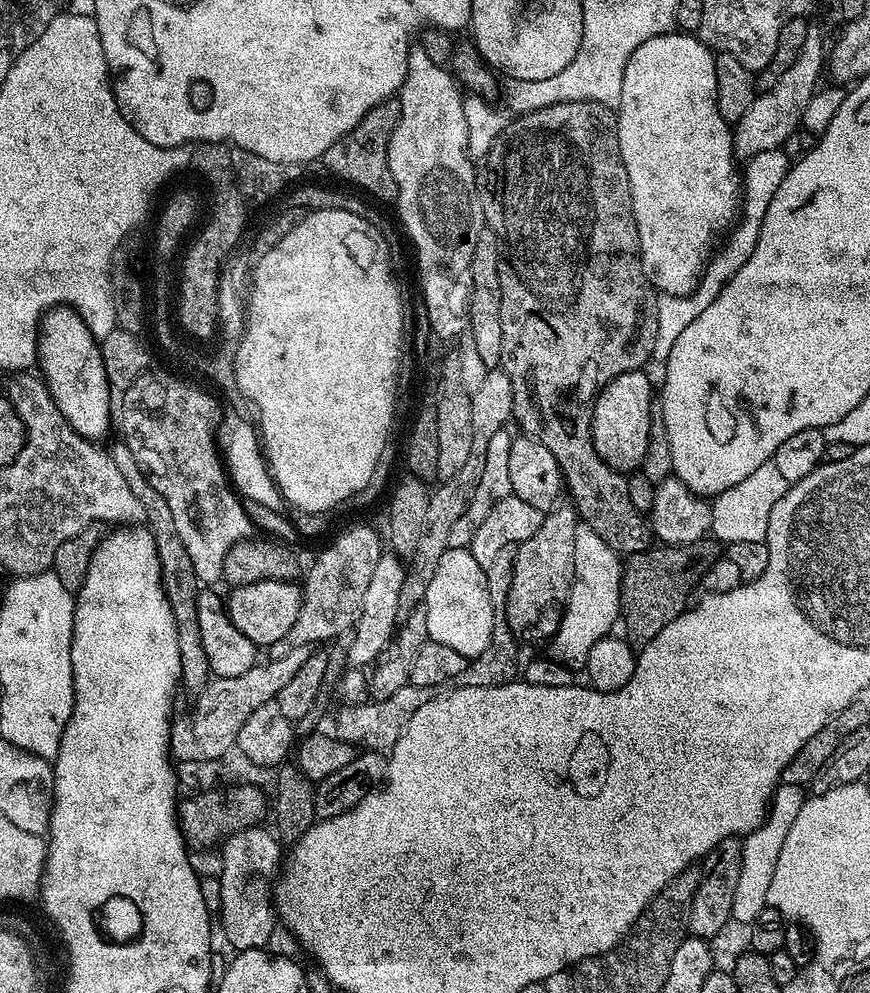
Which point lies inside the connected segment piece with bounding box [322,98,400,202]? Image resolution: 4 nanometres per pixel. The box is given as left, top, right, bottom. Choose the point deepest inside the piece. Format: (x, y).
(360, 157)

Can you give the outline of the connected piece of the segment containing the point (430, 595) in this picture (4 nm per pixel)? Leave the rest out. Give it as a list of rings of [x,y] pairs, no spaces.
[[[446,548],[438,559],[438,568],[434,571],[434,578],[430,579],[422,606],[426,610],[426,630],[431,643],[450,646],[450,650],[458,650],[458,654],[465,658],[481,656],[491,649],[492,627],[498,623],[498,612],[492,606],[492,595],[488,593],[488,573],[474,562],[474,554],[468,548]]]

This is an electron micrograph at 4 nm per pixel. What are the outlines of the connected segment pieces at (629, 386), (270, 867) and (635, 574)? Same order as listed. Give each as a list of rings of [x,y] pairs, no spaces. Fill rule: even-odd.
[[[647,371],[618,374],[605,388],[596,393],[590,408],[594,450],[606,466],[615,472],[631,474],[643,465],[650,434],[650,402],[654,397],[652,380]]]
[[[255,826],[244,829],[236,835],[224,840],[224,861],[220,864],[218,879],[220,882],[220,924],[224,927],[224,936],[232,948],[237,948],[237,953],[248,954],[251,948],[260,948],[272,936],[272,931],[278,928],[278,917],[274,907],[274,881],[278,876],[278,865],[281,863],[280,850],[282,844],[271,831],[269,833],[263,826]]]
[[[705,538],[696,544],[687,544],[684,548],[670,548],[667,546],[653,546],[646,552],[635,552],[633,556],[623,561],[620,574],[620,610],[622,613],[622,628],[626,633],[626,639],[633,646],[643,646],[653,640],[674,618],[681,616],[689,607],[689,596],[695,593],[696,583],[714,566],[714,562],[721,559],[722,548],[715,539]]]

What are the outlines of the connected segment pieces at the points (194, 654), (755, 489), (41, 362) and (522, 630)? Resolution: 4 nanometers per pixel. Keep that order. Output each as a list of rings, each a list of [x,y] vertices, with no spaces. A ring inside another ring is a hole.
[[[116,442],[110,448],[110,455],[114,466],[122,470],[122,478],[126,478],[126,486],[130,486],[130,494],[138,498],[138,502],[144,507],[143,523],[151,532],[156,543],[156,553],[160,563],[160,586],[164,589],[164,596],[168,599],[170,610],[174,614],[174,622],[178,630],[178,650],[180,651],[180,679],[179,683],[192,698],[199,697],[200,693],[208,687],[212,671],[206,662],[206,650],[202,650],[202,640],[198,634],[198,581],[194,574],[194,562],[190,562],[190,553],[186,546],[182,546],[182,538],[178,538],[178,526],[174,526],[174,514],[170,514],[170,506],[154,486],[150,486],[148,476],[144,468],[130,454],[130,446],[122,442]]]
[[[769,462],[758,466],[758,470],[754,470],[754,474],[742,478],[742,482],[730,486],[711,501],[711,535],[725,545],[734,542],[767,541],[770,510],[774,510],[774,506],[778,506],[778,502],[786,495],[789,487],[786,478],[782,478],[782,473],[779,472],[776,464]]]
[[[65,306],[45,312],[38,328],[38,368],[41,368],[42,379],[58,410],[75,432],[87,440],[103,441],[103,436],[108,432],[108,423],[111,420],[113,423],[114,408],[112,412],[112,404],[108,401],[110,385],[97,338],[79,313]]]
[[[557,506],[545,515],[534,538],[526,538],[515,549],[512,558],[512,581],[502,609],[503,623],[510,626],[517,641],[540,644],[551,641],[560,628],[568,595],[576,577],[574,534],[578,527],[576,509]]]

